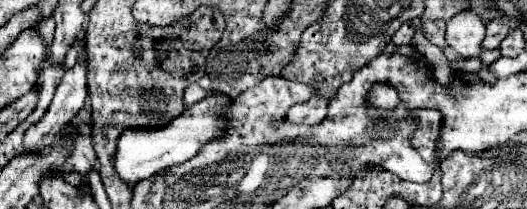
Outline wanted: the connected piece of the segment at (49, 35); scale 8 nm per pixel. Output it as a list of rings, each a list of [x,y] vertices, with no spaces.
[[[53,19],[51,21],[43,21],[41,27],[37,27],[37,29],[39,29],[39,35],[43,37],[43,41],[47,45],[47,55],[45,55],[45,63],[47,63],[49,55],[51,55],[51,41],[53,41],[53,31],[55,31],[55,21]]]

